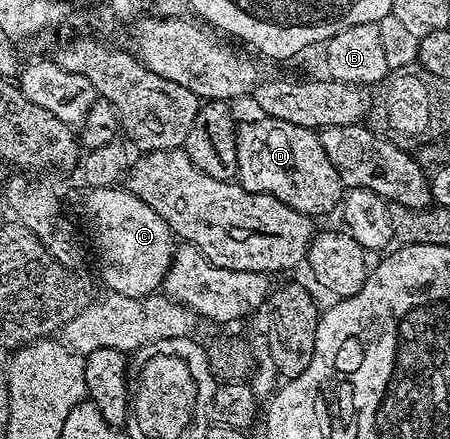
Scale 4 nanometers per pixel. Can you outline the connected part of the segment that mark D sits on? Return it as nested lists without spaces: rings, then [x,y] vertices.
[[[269,116],[244,121],[238,126],[236,152],[239,153],[238,182],[248,192],[275,196],[296,212],[317,219],[340,206],[345,186],[338,170],[327,157],[320,134],[310,127],[292,125]]]

